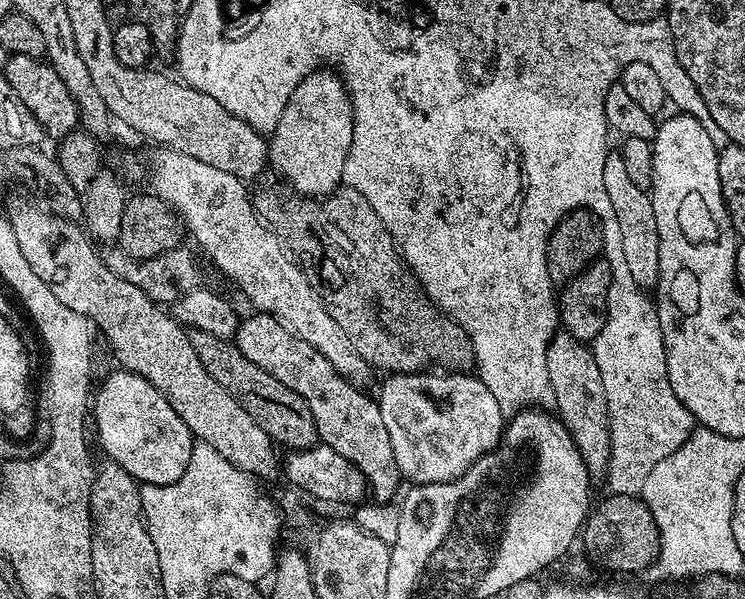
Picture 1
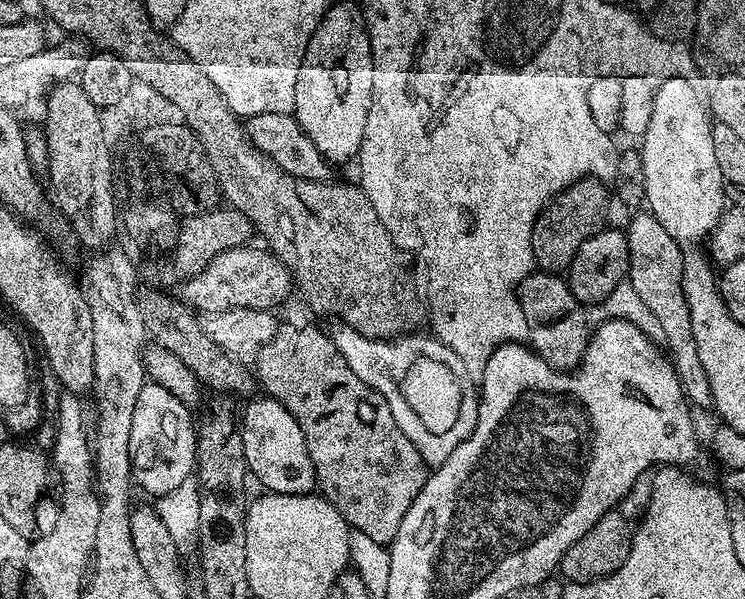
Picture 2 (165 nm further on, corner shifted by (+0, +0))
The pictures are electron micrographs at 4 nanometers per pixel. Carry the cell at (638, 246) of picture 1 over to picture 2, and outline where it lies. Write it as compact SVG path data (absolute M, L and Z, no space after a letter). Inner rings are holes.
M647 210L631 213L632 221L626 225L630 262L626 280L633 284L642 303L654 314L662 326L663 343L670 357L678 382L682 386L689 405L697 409L712 408L710 378L706 378L706 369L698 358L698 345L694 342L694 326L690 326L690 306L686 306L686 294L682 290L682 270L684 269L685 249L675 240Z

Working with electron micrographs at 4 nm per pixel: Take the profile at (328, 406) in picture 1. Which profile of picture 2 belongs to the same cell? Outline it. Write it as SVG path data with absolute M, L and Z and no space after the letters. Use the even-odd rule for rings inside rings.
M281 323L274 338L262 346L254 365L254 376L259 387L286 406L288 413L298 422L306 450L314 462L319 495L325 496L340 511L349 529L369 535L382 546L391 545L398 534L398 526L402 526L402 518L406 518L406 510L410 510L414 498L418 498L427 482L430 468L422 454L418 454L414 442L398 430L398 422L394 422L386 398L366 386L366 382L350 370L346 358L342 358L334 346L331 335L320 328L299 328L296 324Z

